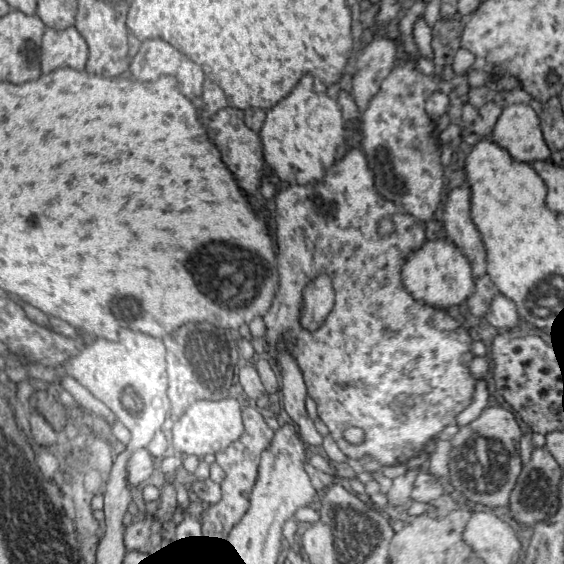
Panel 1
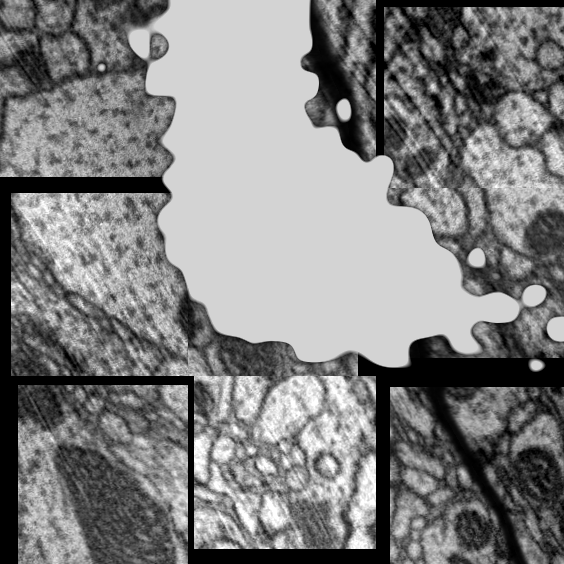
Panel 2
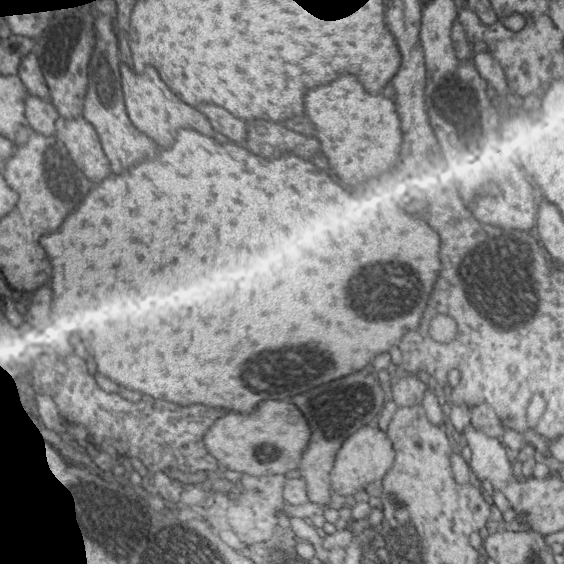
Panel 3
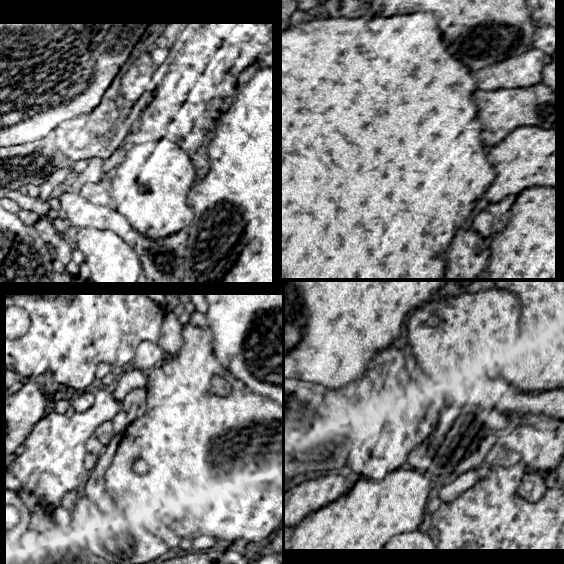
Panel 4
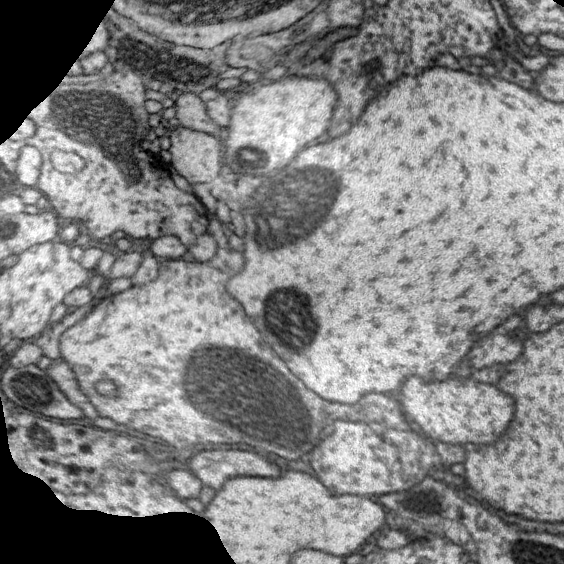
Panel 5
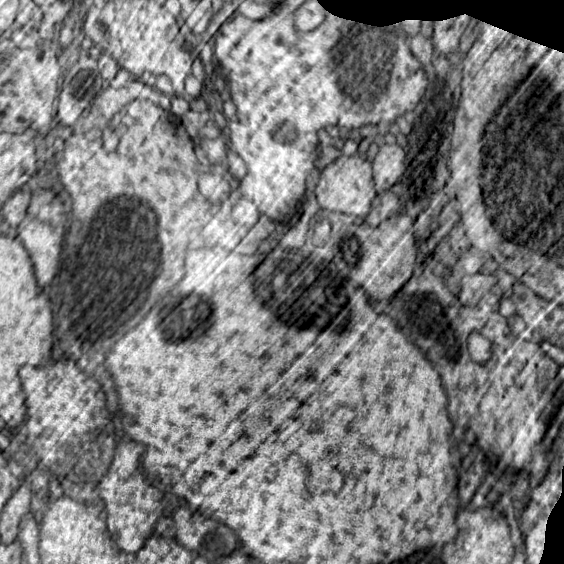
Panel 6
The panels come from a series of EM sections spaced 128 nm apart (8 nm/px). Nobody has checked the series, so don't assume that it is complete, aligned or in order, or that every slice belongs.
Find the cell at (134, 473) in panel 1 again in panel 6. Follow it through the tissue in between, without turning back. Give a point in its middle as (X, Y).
(385, 204)

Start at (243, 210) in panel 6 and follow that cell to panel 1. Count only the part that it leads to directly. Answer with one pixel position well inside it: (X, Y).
(250, 382)

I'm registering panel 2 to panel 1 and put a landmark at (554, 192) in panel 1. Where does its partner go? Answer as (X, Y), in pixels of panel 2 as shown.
(559, 159)

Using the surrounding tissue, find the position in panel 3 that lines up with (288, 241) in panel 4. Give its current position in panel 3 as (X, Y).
(317, 293)

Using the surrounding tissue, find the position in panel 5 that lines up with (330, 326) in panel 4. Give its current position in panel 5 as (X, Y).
(334, 344)

